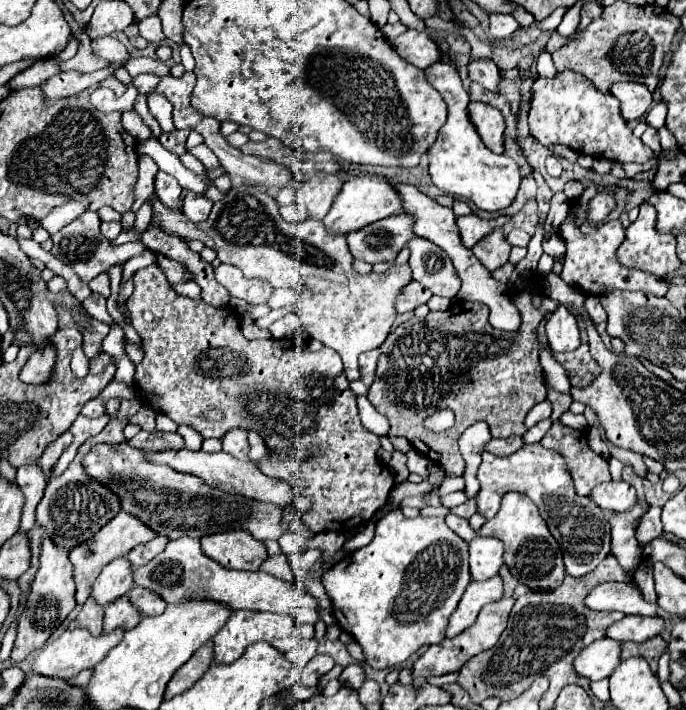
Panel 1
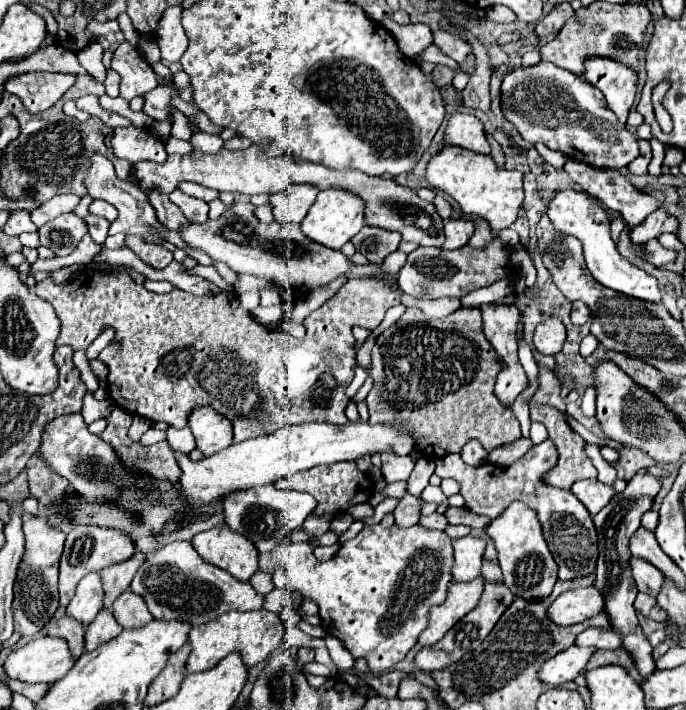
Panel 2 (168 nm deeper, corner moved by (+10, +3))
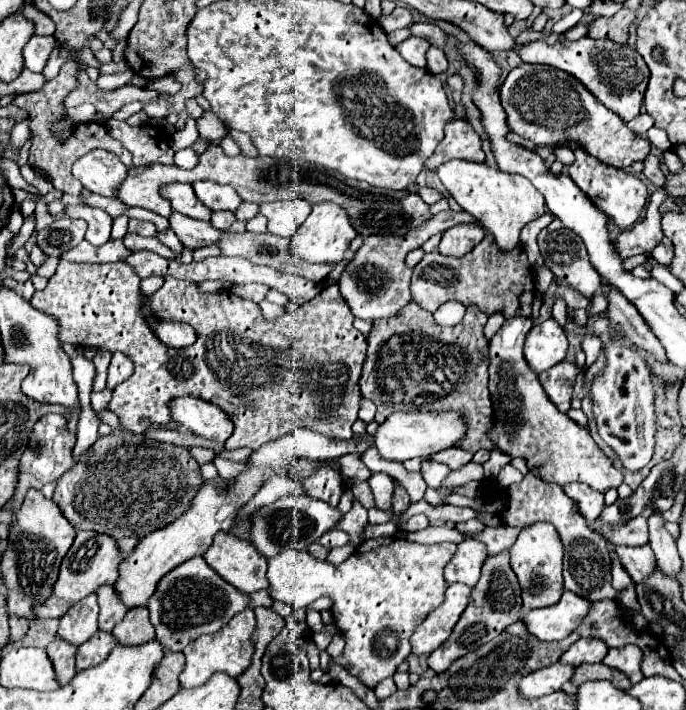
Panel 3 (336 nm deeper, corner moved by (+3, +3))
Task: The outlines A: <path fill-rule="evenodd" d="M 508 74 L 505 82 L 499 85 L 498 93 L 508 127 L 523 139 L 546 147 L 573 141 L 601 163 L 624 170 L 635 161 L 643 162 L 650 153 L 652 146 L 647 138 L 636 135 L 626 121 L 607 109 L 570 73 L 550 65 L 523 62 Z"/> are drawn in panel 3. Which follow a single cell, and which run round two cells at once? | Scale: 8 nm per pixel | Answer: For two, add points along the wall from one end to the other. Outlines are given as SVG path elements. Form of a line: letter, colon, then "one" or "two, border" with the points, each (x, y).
A: one

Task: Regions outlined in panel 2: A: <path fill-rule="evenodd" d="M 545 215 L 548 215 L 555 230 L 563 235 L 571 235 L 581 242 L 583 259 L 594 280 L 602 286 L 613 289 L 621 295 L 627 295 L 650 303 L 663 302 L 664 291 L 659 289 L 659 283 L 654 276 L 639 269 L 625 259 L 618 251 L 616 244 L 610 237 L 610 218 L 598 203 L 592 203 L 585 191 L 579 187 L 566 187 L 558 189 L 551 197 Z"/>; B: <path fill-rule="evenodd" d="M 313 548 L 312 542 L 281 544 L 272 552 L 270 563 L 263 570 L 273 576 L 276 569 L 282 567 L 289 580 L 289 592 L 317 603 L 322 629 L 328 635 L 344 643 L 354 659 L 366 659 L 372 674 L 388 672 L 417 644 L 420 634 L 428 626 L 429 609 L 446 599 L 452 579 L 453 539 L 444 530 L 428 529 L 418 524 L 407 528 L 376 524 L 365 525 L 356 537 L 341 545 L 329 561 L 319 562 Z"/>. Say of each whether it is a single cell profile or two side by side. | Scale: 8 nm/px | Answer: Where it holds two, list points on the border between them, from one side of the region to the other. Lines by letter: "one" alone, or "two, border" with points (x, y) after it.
A: one
B: one

